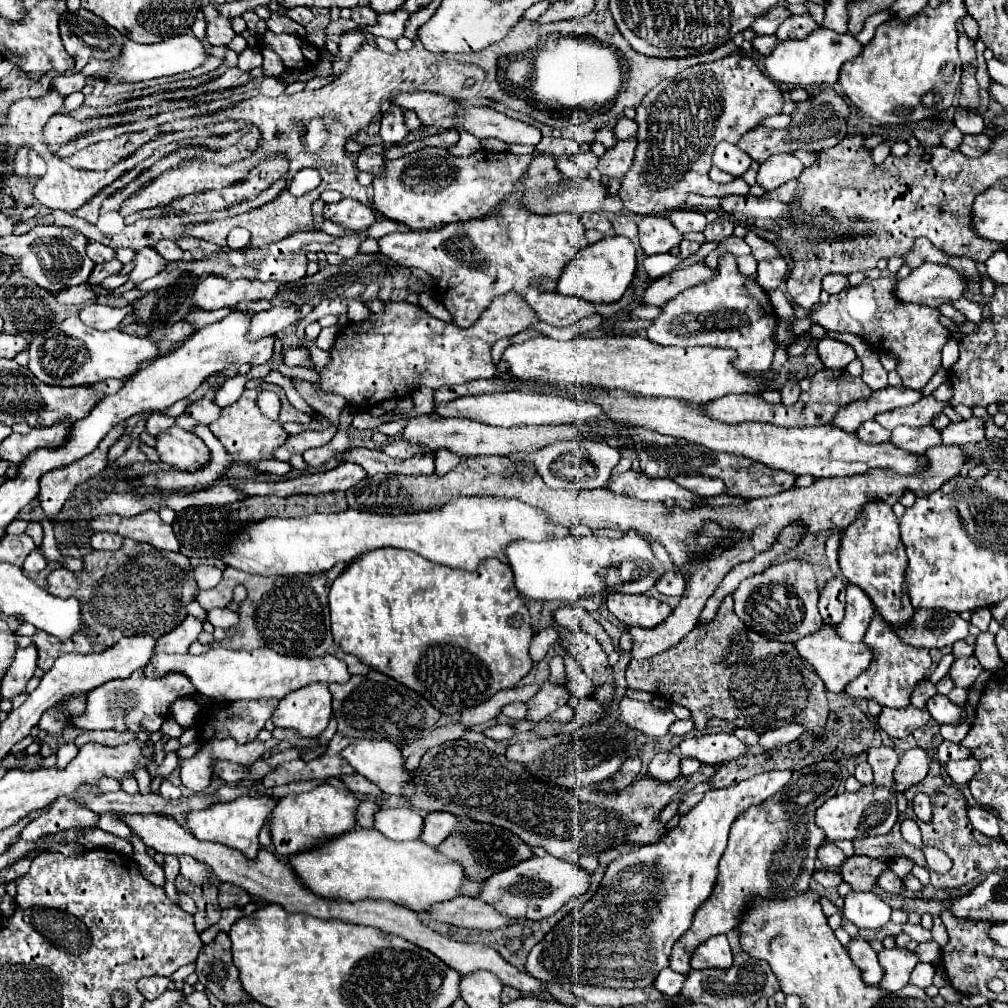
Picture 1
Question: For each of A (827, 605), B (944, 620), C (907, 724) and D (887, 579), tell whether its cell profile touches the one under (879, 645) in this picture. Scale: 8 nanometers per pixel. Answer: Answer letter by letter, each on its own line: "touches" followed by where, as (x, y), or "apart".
A: apart
B: touches (908, 642)
C: touches (896, 707)
D: touches (884, 618)

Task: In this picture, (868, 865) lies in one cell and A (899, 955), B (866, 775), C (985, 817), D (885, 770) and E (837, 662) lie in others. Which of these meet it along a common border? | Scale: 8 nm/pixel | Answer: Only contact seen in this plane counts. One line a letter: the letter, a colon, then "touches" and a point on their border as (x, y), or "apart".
A: apart
B: apart
C: apart
D: apart
E: apart

